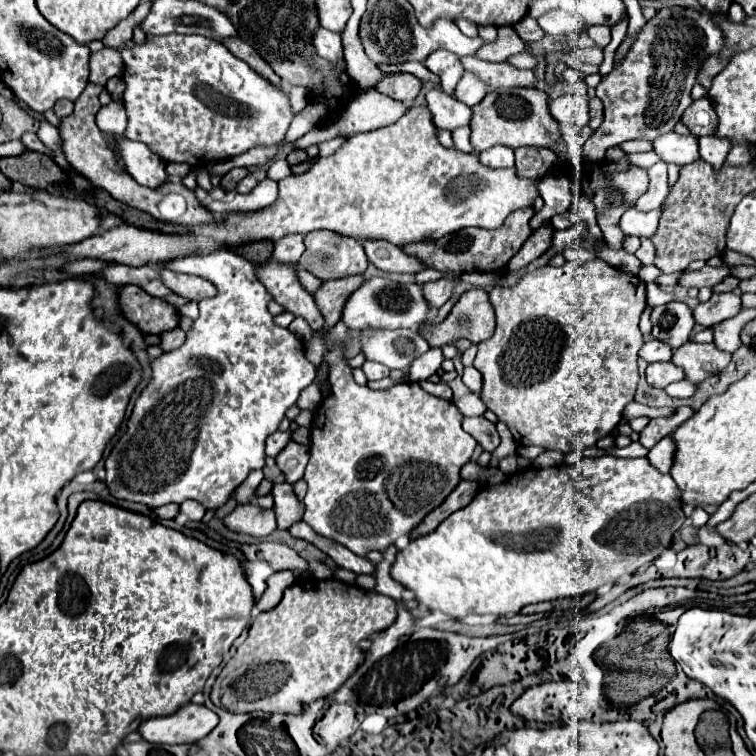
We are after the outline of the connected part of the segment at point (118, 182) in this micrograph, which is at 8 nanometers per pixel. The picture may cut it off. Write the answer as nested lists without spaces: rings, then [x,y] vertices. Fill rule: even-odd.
[[[88,83],[84,93],[74,101],[74,111],[68,115],[68,117],[62,117],[60,119],[60,125],[58,125],[58,133],[60,133],[60,147],[62,147],[62,153],[66,157],[66,161],[76,169],[80,171],[84,177],[88,177],[96,187],[102,187],[106,189],[114,199],[130,205],[130,207],[136,207],[140,211],[146,211],[150,213],[154,219],[160,219],[158,217],[158,201],[168,195],[168,193],[180,193],[184,199],[186,199],[186,215],[184,215],[184,225],[200,225],[200,223],[214,223],[218,217],[214,217],[212,213],[208,213],[204,209],[204,205],[194,197],[194,193],[190,189],[186,189],[182,183],[176,183],[176,181],[168,181],[164,183],[160,189],[148,189],[144,185],[136,185],[136,181],[132,181],[132,177],[124,171],[120,171],[118,163],[116,163],[116,157],[114,153],[108,149],[108,141],[106,141],[106,135],[98,129],[94,117],[100,109],[100,101],[98,101],[98,95],[100,91],[104,89],[104,85],[96,85],[96,83]]]

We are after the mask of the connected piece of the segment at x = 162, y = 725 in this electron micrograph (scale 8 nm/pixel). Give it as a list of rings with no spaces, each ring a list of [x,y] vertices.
[[[186,703],[176,713],[146,719],[138,733],[150,743],[194,743],[206,737],[218,725],[218,715],[206,705]]]

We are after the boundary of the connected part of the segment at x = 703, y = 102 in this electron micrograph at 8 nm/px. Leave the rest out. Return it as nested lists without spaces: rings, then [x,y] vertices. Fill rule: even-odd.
[[[708,97],[692,101],[692,105],[682,115],[682,123],[696,137],[714,135],[716,129],[718,129],[718,115],[716,115],[716,111],[712,107],[712,101]]]

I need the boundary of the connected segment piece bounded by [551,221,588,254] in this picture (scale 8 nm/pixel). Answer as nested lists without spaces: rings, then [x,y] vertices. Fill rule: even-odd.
[[[582,221],[578,225],[575,225],[566,230],[556,230],[553,234],[551,249],[557,254],[562,251],[566,247],[570,247],[576,241],[576,237],[579,237],[582,231],[588,229],[588,225],[586,222]]]

